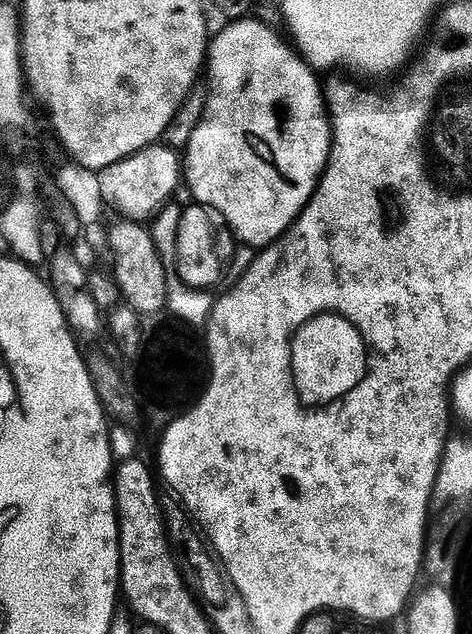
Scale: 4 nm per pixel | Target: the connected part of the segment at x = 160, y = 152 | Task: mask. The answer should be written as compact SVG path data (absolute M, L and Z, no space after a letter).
M153 144L118 164L110 164L105 170L99 171L98 177L103 205L124 214L120 216L129 222L144 224L169 204L173 197L171 194L179 186L181 189L182 160L169 145Z

